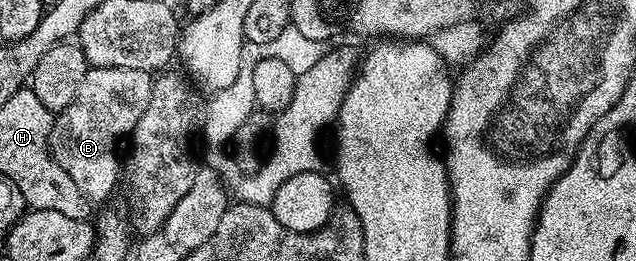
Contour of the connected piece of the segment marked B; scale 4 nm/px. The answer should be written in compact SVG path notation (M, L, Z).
M88 67L77 98L55 116L55 125L51 127L51 156L77 182L77 190L87 200L109 199L115 183L118 180L120 183L121 156L115 153L115 147L122 136L132 135L149 106L152 81L152 73L145 70Z

